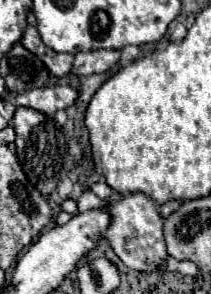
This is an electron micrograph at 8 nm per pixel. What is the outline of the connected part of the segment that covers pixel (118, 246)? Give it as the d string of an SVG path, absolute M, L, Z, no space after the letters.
M141 192L129 194L123 200L109 206L111 224L105 230L105 238L111 242L111 248L121 258L127 268L133 270L157 270L167 258L165 238L163 238L163 218L157 204Z

